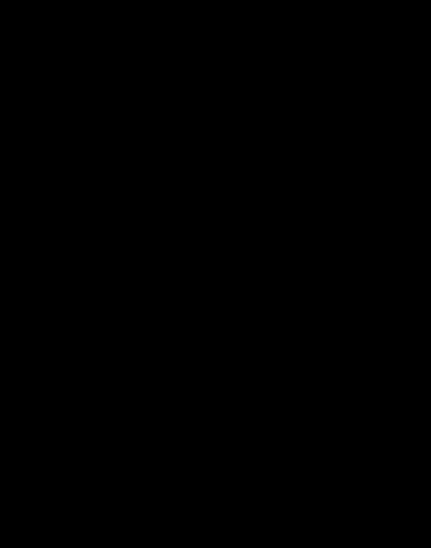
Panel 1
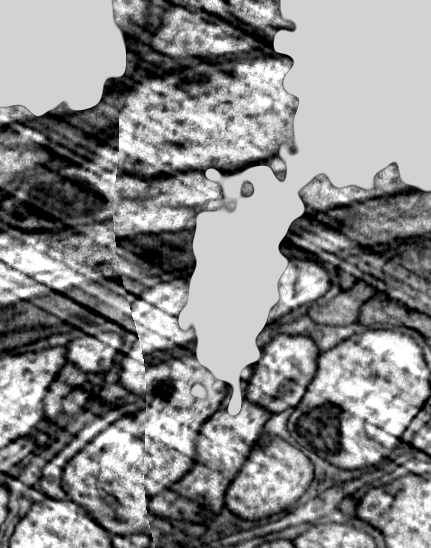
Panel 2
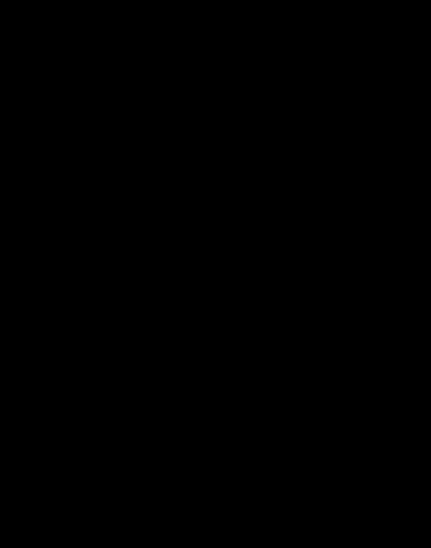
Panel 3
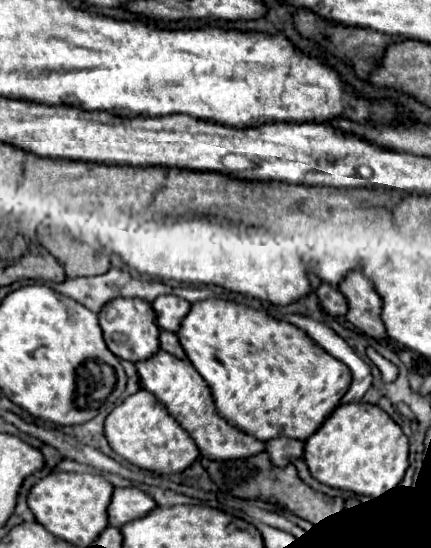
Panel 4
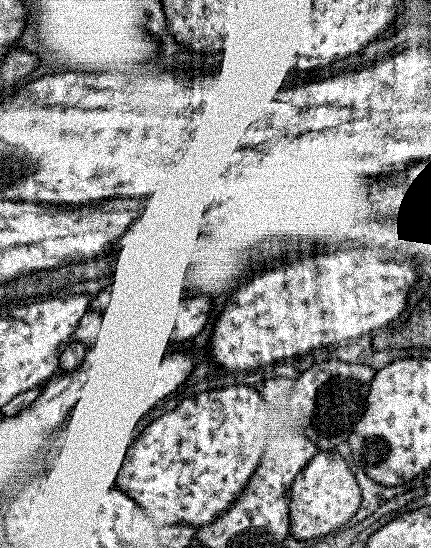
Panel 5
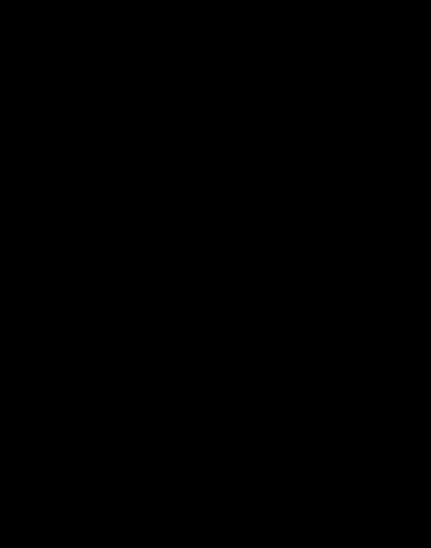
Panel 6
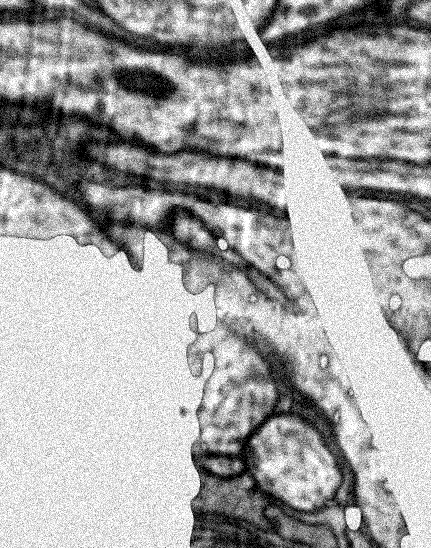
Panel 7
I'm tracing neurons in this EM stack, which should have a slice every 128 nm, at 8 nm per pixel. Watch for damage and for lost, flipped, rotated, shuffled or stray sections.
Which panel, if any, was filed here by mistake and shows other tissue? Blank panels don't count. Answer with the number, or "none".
none

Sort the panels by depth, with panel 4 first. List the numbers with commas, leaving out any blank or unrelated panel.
4, 2, 5, 7

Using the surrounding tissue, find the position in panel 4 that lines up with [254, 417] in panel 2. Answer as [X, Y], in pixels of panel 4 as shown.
[154, 367]

